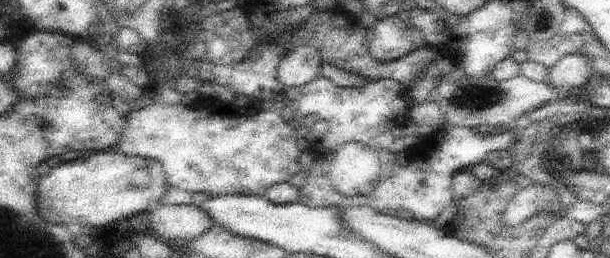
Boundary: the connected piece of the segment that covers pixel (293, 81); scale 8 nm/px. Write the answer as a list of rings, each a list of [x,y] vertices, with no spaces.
[[[302,45],[296,50],[284,53],[283,58],[277,62],[276,78],[284,85],[290,88],[300,88],[315,81],[322,70],[322,55],[315,46]]]

